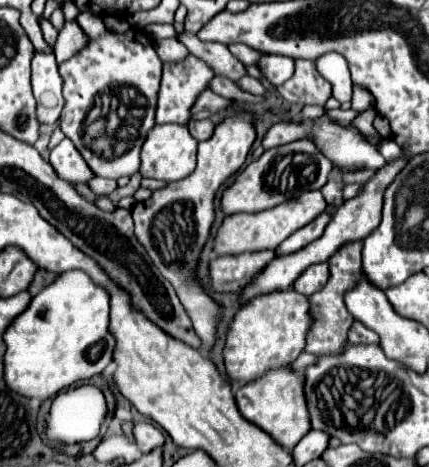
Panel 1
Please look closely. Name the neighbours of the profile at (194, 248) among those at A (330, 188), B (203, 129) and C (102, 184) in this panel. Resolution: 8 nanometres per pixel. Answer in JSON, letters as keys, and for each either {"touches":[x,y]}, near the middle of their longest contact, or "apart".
{"A":"apart","B":{"touches":[208,136]},"C":"apart"}

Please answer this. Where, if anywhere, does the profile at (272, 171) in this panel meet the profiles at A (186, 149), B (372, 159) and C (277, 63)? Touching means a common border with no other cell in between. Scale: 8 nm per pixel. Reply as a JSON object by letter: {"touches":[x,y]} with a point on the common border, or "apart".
{"A":"apart","B":{"touches":[312,143]},"C":"apart"}

